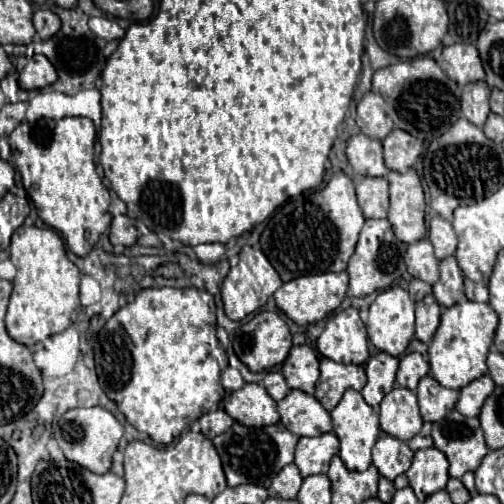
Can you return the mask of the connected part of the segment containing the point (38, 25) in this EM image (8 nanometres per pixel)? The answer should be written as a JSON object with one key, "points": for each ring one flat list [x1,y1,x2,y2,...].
{"points":[[37,10,33,14,33,26,37,30,37,36,41,40,49,40,53,34,59,32,61,28,61,20,57,14,53,14,51,10]]}

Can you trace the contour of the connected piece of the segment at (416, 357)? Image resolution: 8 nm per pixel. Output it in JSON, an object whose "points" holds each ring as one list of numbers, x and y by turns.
{"points":[[413,352,413,354,405,354,401,358,401,364,399,364,399,372,397,372,397,382,401,388,409,388,409,390,415,390,419,380,423,376,429,374,429,364,427,360,419,354,419,352]]}

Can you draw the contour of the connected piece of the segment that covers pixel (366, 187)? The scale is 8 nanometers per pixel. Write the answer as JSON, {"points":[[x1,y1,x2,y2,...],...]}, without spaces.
{"points":[[363,178,357,184,357,200,365,218,387,218,389,182,385,178]]}

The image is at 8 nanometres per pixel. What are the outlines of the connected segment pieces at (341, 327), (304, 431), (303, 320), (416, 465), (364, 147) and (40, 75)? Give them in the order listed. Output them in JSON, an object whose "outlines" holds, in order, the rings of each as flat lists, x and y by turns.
{"outlines":[[[345,308,333,314,317,338,317,348,325,358,341,364,365,364,369,358,369,340,359,312]],[[291,390,291,394,279,402,279,414,281,414,281,424,285,424,285,428,289,428,289,432,297,436,319,436,333,428,331,414,319,404,315,396,305,394,301,390]],[[327,272,327,274,315,274,315,276,301,276,295,278,287,284,283,284,273,296,277,302,277,308,281,312,285,312,295,324,299,326,307,326,313,322,321,322,327,314,331,314,335,308,339,308,339,304,343,302,345,294,347,294,347,284,349,284,349,276,347,272]],[[437,448,417,450,411,468,407,470,409,486,423,502,429,494,443,490,449,480,449,462,447,456]],[[355,134,347,140,347,160,359,176,387,176,389,168,383,164,381,140,365,134]],[[35,54,19,74,19,84,23,90,47,88,55,80,57,80,57,72,43,54]]]}

